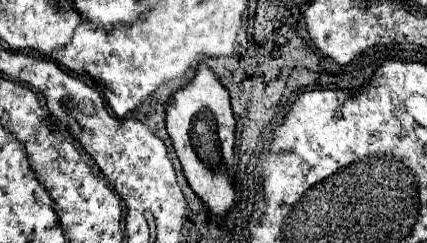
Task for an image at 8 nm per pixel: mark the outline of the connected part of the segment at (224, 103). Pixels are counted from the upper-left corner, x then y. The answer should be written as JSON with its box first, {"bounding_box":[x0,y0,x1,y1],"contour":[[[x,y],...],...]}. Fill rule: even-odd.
{"bounding_box":[165,64,235,216],"contour":[[[199,64],[195,78],[169,98],[169,102],[165,104],[165,122],[189,186],[209,206],[211,214],[223,216],[231,208],[235,198],[235,118],[229,104],[229,92],[209,66]]]}

